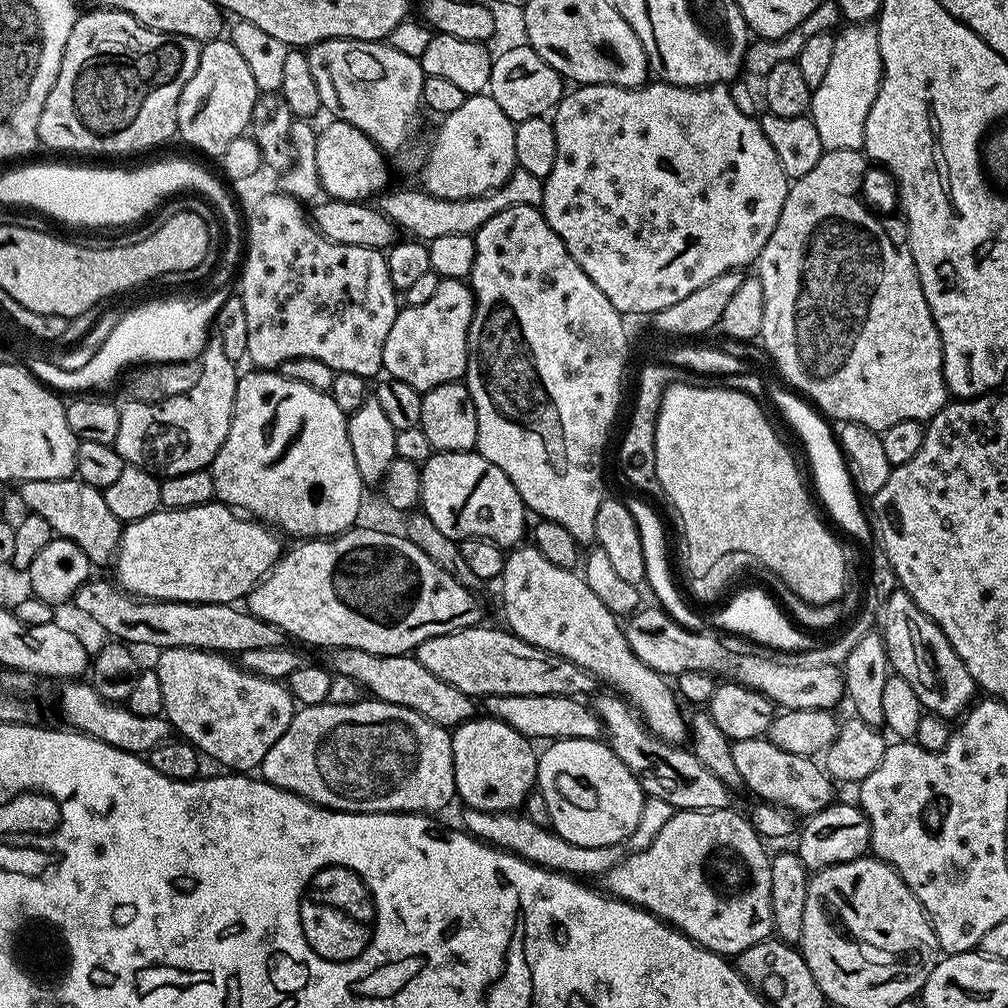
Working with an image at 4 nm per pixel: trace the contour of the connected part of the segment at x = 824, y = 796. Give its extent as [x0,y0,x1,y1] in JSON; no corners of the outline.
[732,738,833,818]

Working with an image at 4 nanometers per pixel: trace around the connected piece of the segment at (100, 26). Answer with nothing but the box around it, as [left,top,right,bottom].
[38,6,201,152]

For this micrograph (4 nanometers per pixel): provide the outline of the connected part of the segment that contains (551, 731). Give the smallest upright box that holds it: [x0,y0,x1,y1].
[487,696,602,742]

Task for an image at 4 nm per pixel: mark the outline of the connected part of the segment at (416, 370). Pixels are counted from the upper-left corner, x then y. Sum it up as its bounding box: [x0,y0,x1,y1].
[382,279,476,394]

